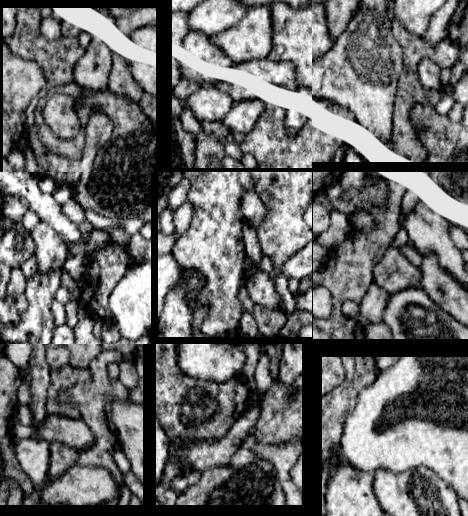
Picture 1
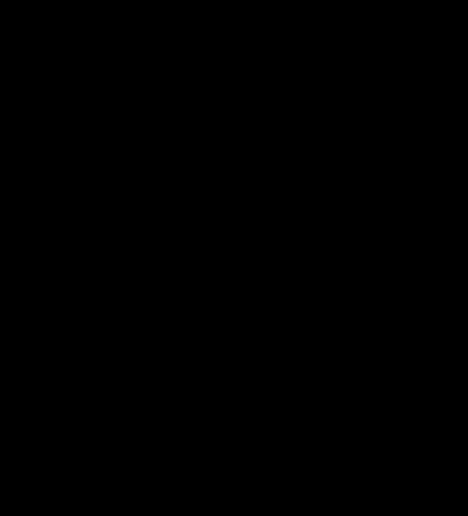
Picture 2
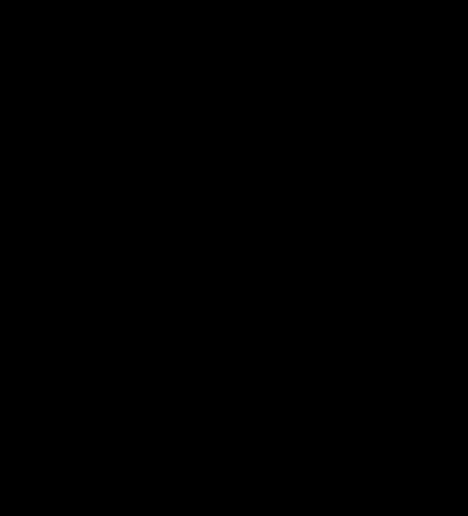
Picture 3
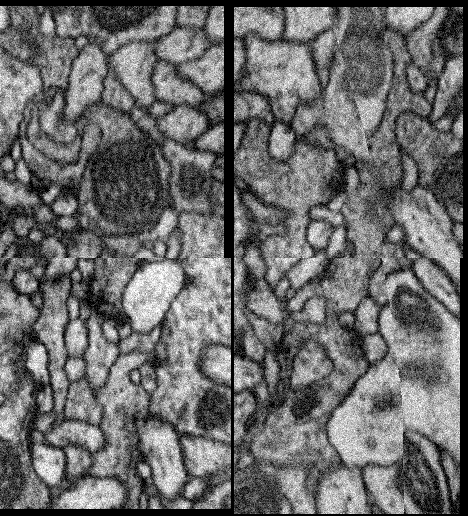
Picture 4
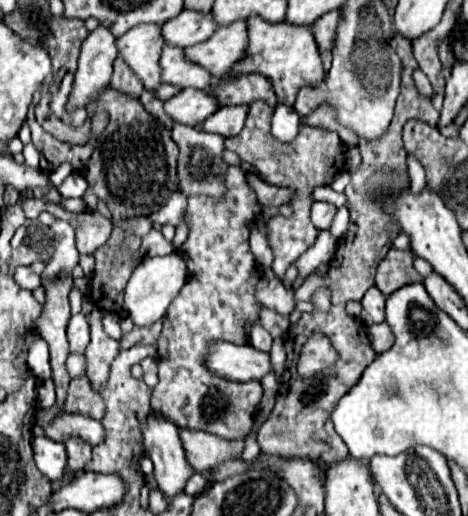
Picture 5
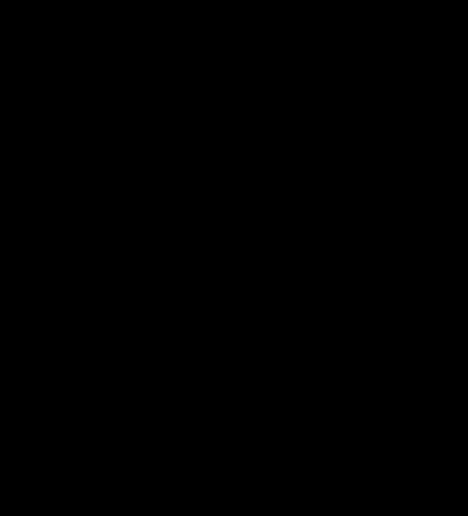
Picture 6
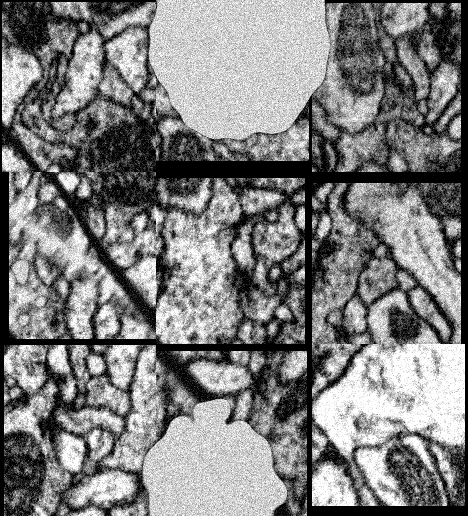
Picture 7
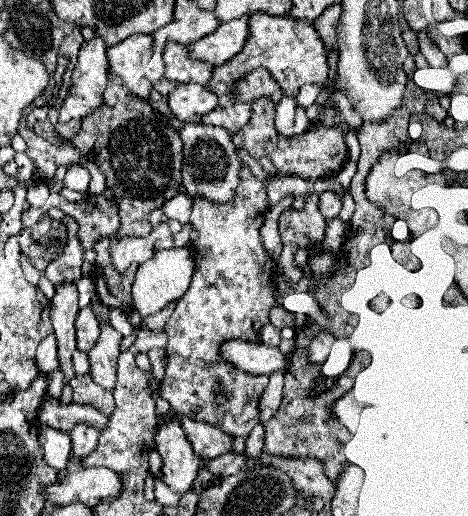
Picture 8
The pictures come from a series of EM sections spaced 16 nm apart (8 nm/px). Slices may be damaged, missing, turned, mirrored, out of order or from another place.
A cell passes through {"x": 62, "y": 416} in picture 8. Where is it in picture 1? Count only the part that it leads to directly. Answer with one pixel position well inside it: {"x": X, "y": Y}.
{"x": 76, "y": 433}

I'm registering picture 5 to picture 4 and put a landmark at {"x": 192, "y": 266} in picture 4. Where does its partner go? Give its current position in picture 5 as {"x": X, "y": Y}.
{"x": 193, "y": 261}

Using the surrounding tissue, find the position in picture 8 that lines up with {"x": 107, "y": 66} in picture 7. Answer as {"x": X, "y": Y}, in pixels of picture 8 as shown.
{"x": 112, "y": 72}

